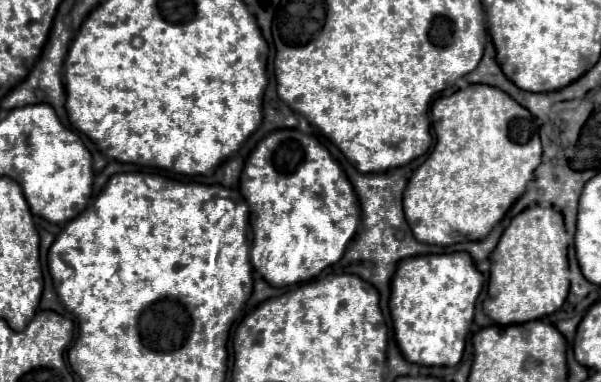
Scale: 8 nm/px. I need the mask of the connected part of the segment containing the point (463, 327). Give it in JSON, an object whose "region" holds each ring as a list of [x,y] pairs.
{"region":[[[467,252],[407,258],[397,266],[389,300],[395,338],[405,360],[421,366],[455,366],[465,348],[483,276]]]}

